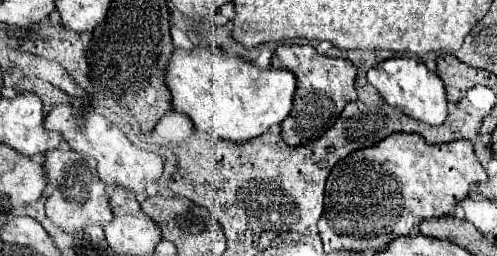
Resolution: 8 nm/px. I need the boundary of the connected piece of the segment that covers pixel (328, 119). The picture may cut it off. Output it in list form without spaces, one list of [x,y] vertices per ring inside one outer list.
[[[280,45],[272,55],[274,69],[286,69],[296,77],[294,105],[282,123],[282,139],[288,147],[320,139],[340,117],[346,103],[356,99],[356,67],[348,59],[330,59],[316,53],[312,45]]]

